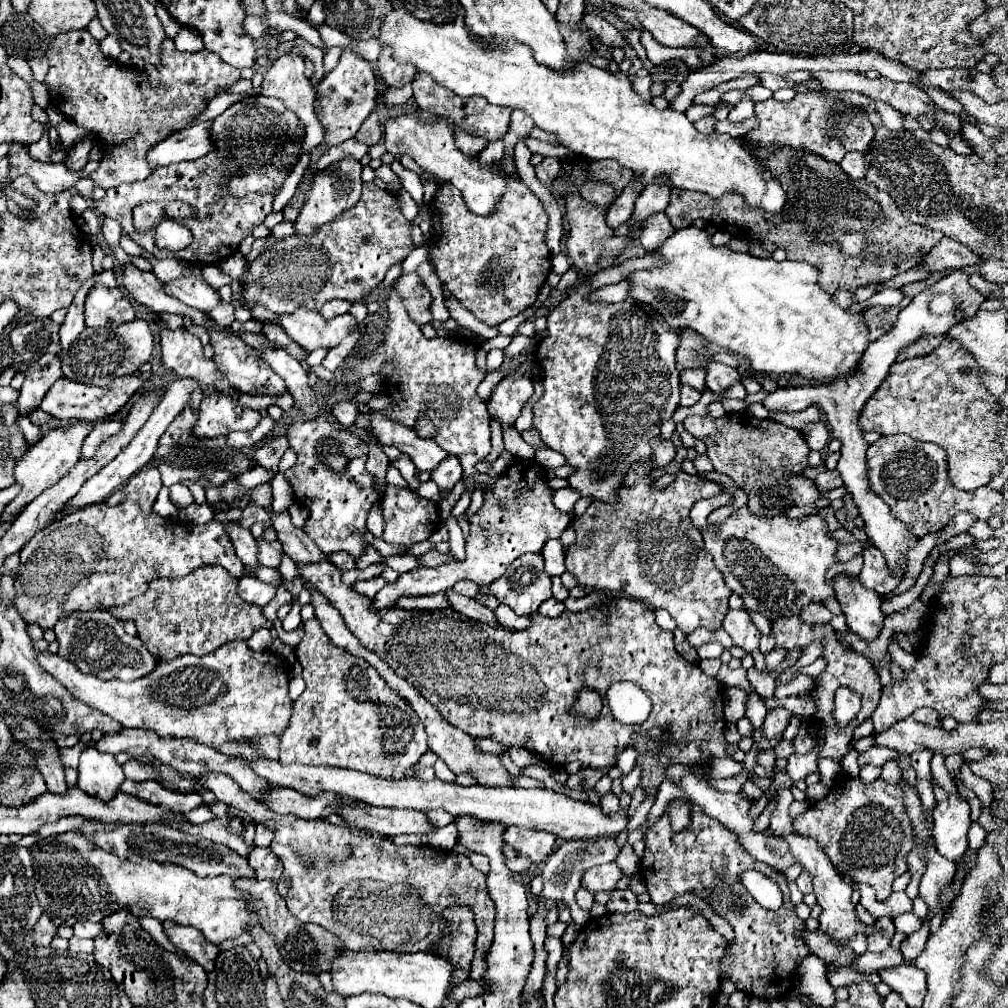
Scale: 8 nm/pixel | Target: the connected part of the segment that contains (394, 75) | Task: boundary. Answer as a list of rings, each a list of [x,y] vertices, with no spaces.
[[[385,47],[381,49],[381,55],[377,59],[377,71],[387,87],[403,87],[403,85],[411,83],[417,73],[411,65],[397,65],[397,61],[393,61],[389,49],[385,49]]]

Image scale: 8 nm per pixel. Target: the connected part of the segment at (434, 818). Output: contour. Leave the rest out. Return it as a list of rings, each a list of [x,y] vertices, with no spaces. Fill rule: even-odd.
[[[438,809],[429,813],[429,820],[438,828],[442,828],[449,823],[452,823],[454,818],[453,816],[449,815],[449,813],[447,813],[445,810]]]

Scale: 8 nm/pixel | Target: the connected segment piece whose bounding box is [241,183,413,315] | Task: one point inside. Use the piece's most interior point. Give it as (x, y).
(346, 259)

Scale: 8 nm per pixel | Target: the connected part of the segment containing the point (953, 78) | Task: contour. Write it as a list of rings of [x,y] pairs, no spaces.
[[[933,69],[923,75],[923,83],[937,85],[949,95],[955,91],[973,91],[989,103],[1003,99],[1001,89],[997,89],[993,77],[989,73],[981,73],[979,69]]]

